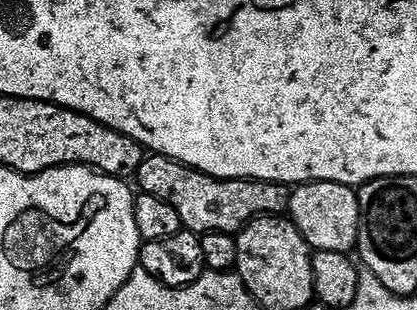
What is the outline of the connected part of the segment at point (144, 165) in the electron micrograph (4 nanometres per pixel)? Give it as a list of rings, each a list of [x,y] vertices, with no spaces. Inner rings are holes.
[[[148,155],[141,162],[137,173],[137,181],[142,191],[153,194],[153,198],[161,198],[161,202],[169,202],[177,214],[181,214],[181,222],[188,232],[206,234],[209,232],[225,232],[238,234],[260,216],[278,216],[288,211],[291,203],[292,189],[285,184],[274,184],[268,180],[222,180],[196,168],[186,168],[181,162],[170,160],[164,156]]]

